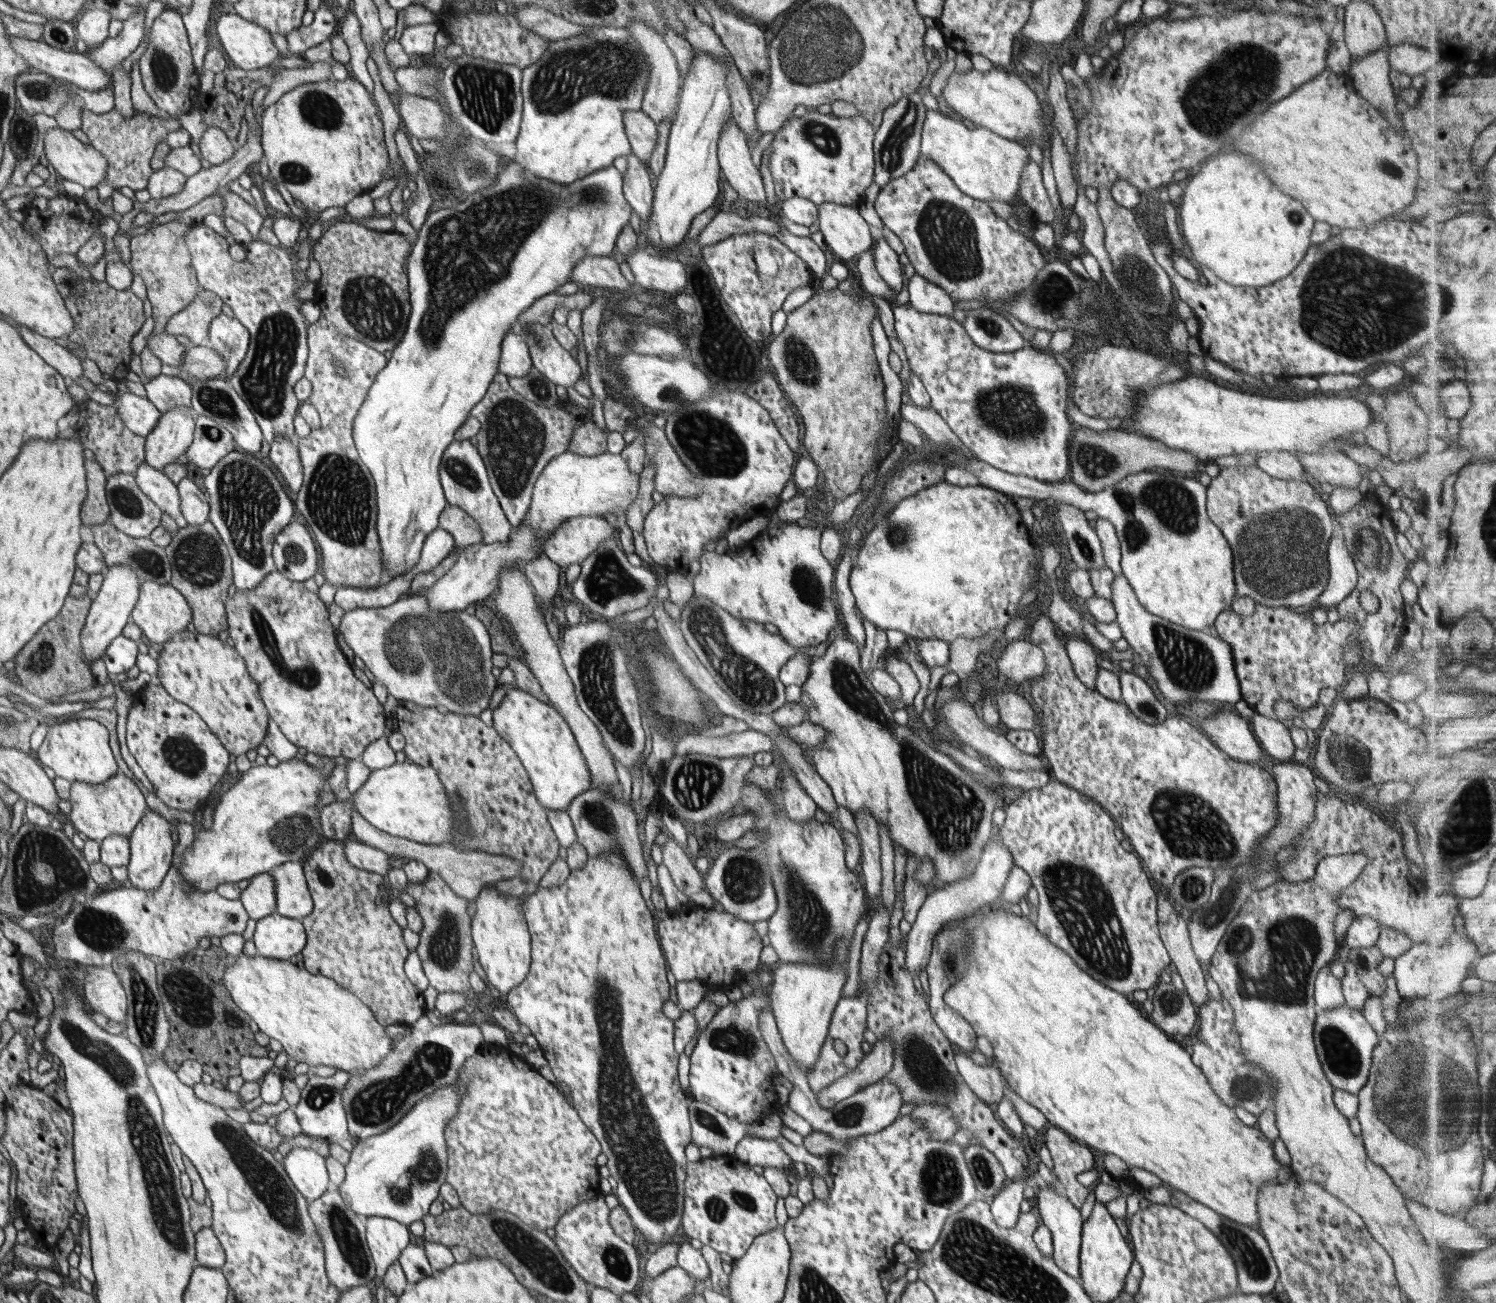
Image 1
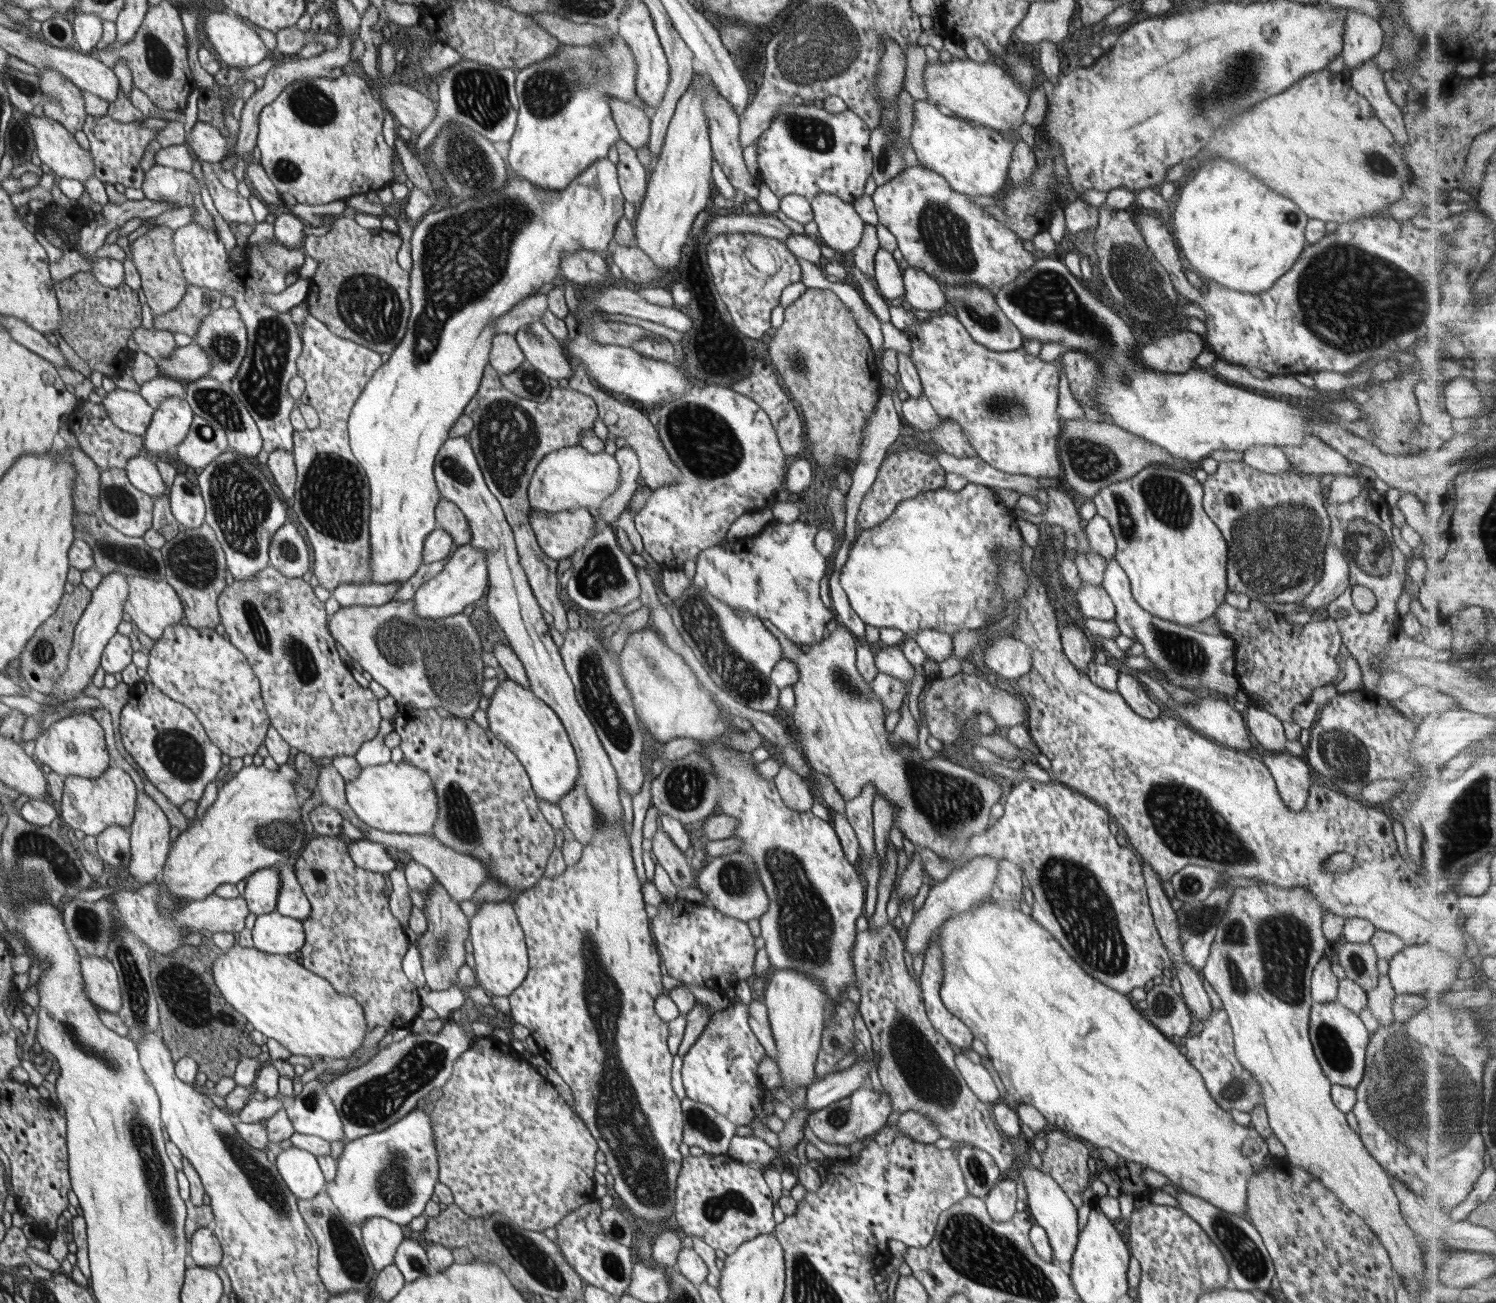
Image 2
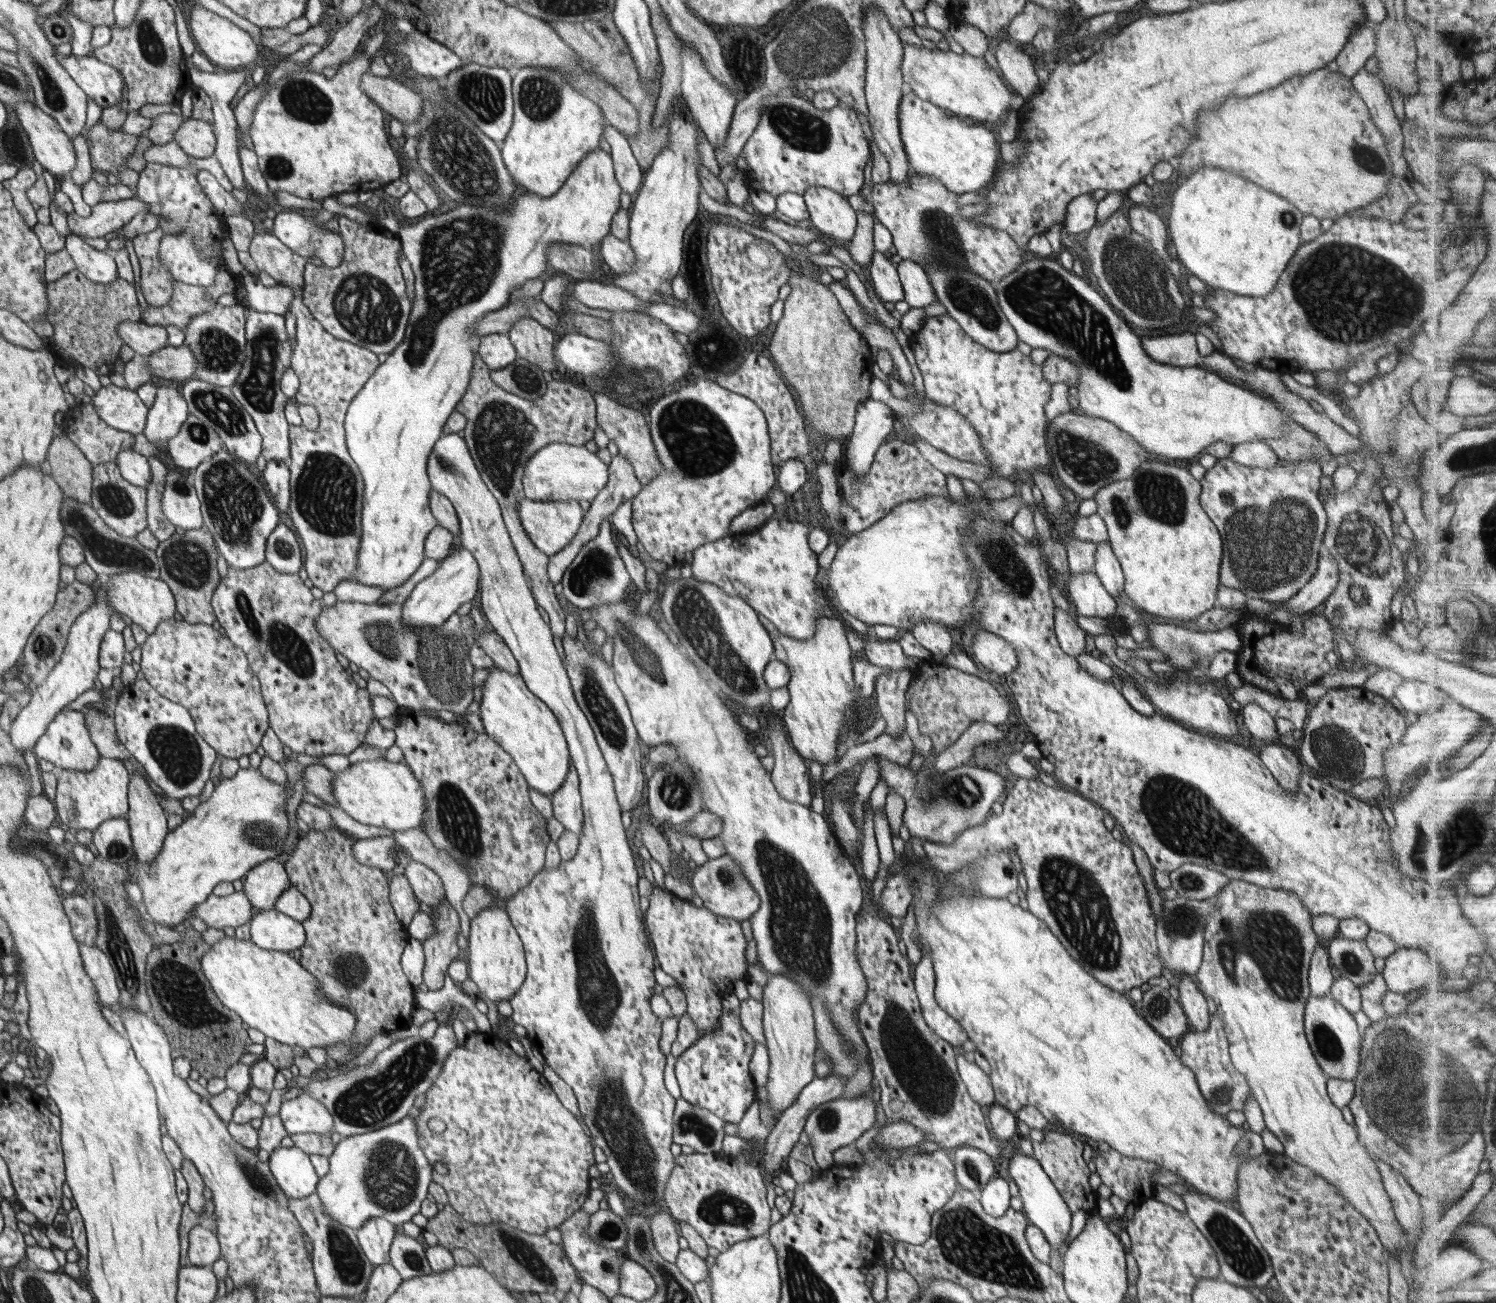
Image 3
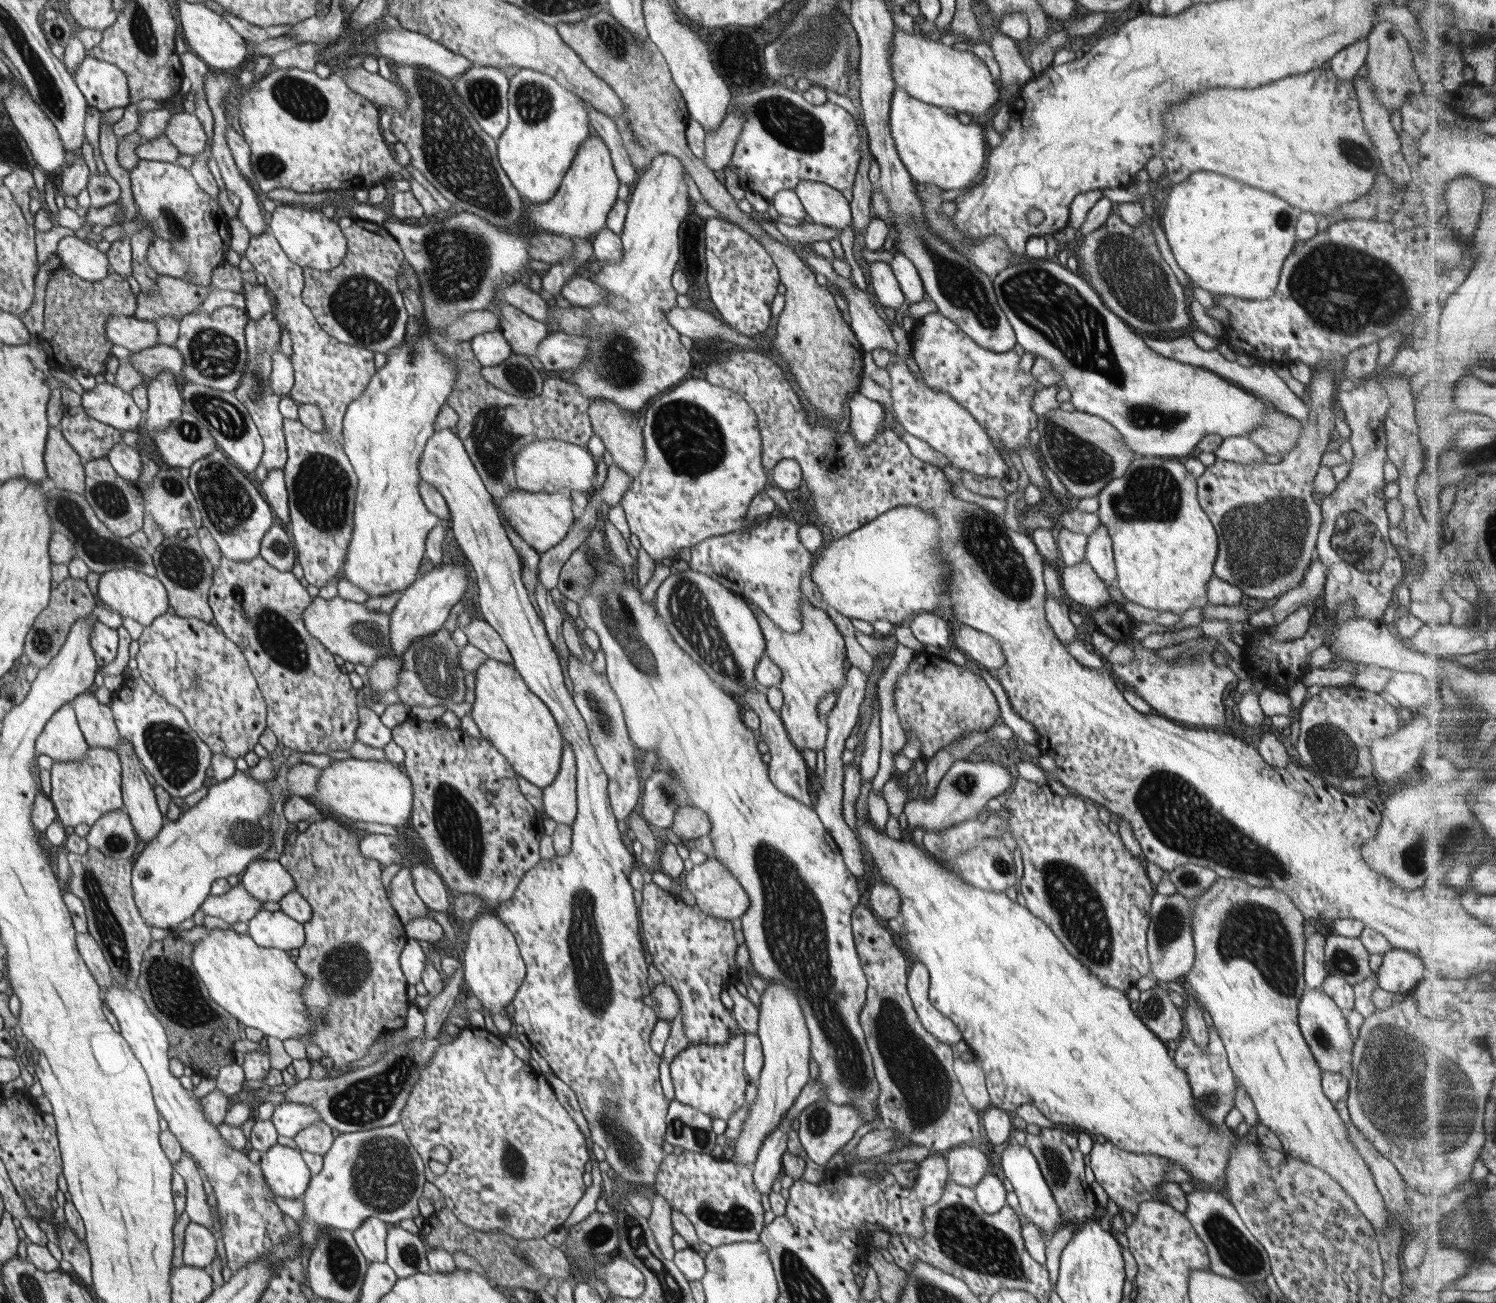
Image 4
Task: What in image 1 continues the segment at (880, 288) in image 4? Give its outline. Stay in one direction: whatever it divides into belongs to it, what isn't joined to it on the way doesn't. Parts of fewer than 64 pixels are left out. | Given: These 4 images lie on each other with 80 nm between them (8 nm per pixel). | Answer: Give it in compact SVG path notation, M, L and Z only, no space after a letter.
M877 237L876 250L872 252L875 268L880 277L890 286L892 292L902 294L904 286L904 267L899 262L899 255L892 250L890 244L884 237Z

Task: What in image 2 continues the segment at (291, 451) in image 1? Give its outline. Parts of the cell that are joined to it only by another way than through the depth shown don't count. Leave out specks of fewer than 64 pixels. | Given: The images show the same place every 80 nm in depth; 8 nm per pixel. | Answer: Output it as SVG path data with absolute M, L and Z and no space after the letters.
M276 449L269 454L266 466L273 474L274 482L287 501L292 501L297 481L294 454L284 449Z

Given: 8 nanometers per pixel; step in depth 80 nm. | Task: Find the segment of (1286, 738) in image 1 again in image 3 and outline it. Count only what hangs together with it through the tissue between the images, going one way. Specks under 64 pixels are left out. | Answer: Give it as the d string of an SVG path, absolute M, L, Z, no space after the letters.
M1255 702L1242 704L1241 710L1244 726L1252 736L1264 740L1267 744L1279 742L1280 735L1277 733L1276 721L1269 712Z

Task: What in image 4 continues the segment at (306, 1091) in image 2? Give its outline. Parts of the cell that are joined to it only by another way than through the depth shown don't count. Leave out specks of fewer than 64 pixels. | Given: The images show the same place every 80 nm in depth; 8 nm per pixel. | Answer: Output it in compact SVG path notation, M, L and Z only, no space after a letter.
M283 1102L274 1109L270 1120L280 1137L294 1138L303 1128L321 1119L321 1114L312 1105Z

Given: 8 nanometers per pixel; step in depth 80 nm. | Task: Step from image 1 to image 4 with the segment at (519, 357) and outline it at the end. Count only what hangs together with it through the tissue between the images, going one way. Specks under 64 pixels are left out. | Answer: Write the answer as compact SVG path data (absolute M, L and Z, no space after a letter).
M500 330L476 335L468 343L482 366L498 366L514 353Z

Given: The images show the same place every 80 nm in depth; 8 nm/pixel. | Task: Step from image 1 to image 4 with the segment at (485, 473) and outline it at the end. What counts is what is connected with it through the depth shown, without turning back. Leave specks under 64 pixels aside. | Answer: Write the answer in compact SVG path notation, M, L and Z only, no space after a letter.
M436 428L435 433L431 436L430 441L426 444L425 452L419 462L419 471L421 472L422 480L425 480L428 484L437 487L444 496L446 502L448 502L449 509L451 510L451 522L450 528L454 531L454 540L459 544L462 552L465 554L465 558L469 561L470 566L474 574L477 575L478 586L478 604L480 610L477 610L477 614L484 621L486 621L496 632L501 636L501 639L506 643L508 650L511 652L513 658L513 666L518 670L522 678L525 678L525 682L534 694L538 695L538 698L545 702L545 705L552 711L554 718L560 726L561 734L566 738L566 741L570 743L572 747L572 753L576 756L577 760L577 778L576 778L576 802L577 802L577 814L571 827L572 844L571 851L566 856L557 855L550 860L542 861L538 865L534 866L534 869L526 872L524 879L522 879L521 885L517 887L513 897L508 901L501 902L494 910L496 914L505 922L505 925L513 931L515 938L520 946L520 951L525 959L526 966L528 966L528 973L526 974L523 985L517 990L517 997L513 998L512 1006L514 1006L514 1023L524 1027L525 1033L523 1040L527 1045L536 1048L543 1056L553 1073L563 1080L572 1090L574 1090L580 1108L588 1122L590 1129L590 1138L604 1150L606 1155L606 1162L610 1164L615 1174L618 1174L626 1184L636 1187L636 1189L654 1191L657 1172L661 1168L662 1161L666 1158L666 1152L662 1149L662 1145L665 1143L664 1137L666 1134L666 1118L668 1114L669 1104L671 1101L666 1099L664 1092L662 1091L662 1085L660 1085L660 1072L658 1066L660 1066L661 1055L657 1055L651 1047L650 1035L659 1022L658 1016L656 1016L655 1010L650 1006L647 1006L642 1001L644 996L651 994L653 989L652 982L648 977L648 962L646 962L646 956L644 956L645 946L643 945L643 938L641 937L641 924L639 917L639 908L634 901L634 889L630 886L630 871L637 867L635 860L636 855L628 851L629 844L626 844L622 840L620 830L618 829L618 821L616 816L612 812L612 806L610 806L610 794L608 794L608 776L604 774L602 770L602 764L598 762L598 756L596 756L596 750L588 738L588 727L580 714L580 711L576 708L568 688L566 688L566 680L564 680L564 672L562 672L562 666L558 662L558 656L554 652L554 646L551 643L549 634L545 624L542 624L536 608L532 606L533 602L530 602L528 598L528 589L525 584L522 584L523 570L520 568L520 560L518 560L517 550L513 547L513 543L508 538L508 531L502 516L497 510L494 498L480 479L478 472L474 469L474 464L470 461L470 454L466 450L462 438L455 432L455 430L444 429L439 430Z

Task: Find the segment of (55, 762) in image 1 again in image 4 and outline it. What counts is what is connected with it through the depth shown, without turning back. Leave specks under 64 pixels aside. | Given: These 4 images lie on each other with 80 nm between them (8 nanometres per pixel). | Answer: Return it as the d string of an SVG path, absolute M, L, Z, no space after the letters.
M70 703L53 714L37 739L38 754L45 754L54 762L82 761L88 753L88 746Z

